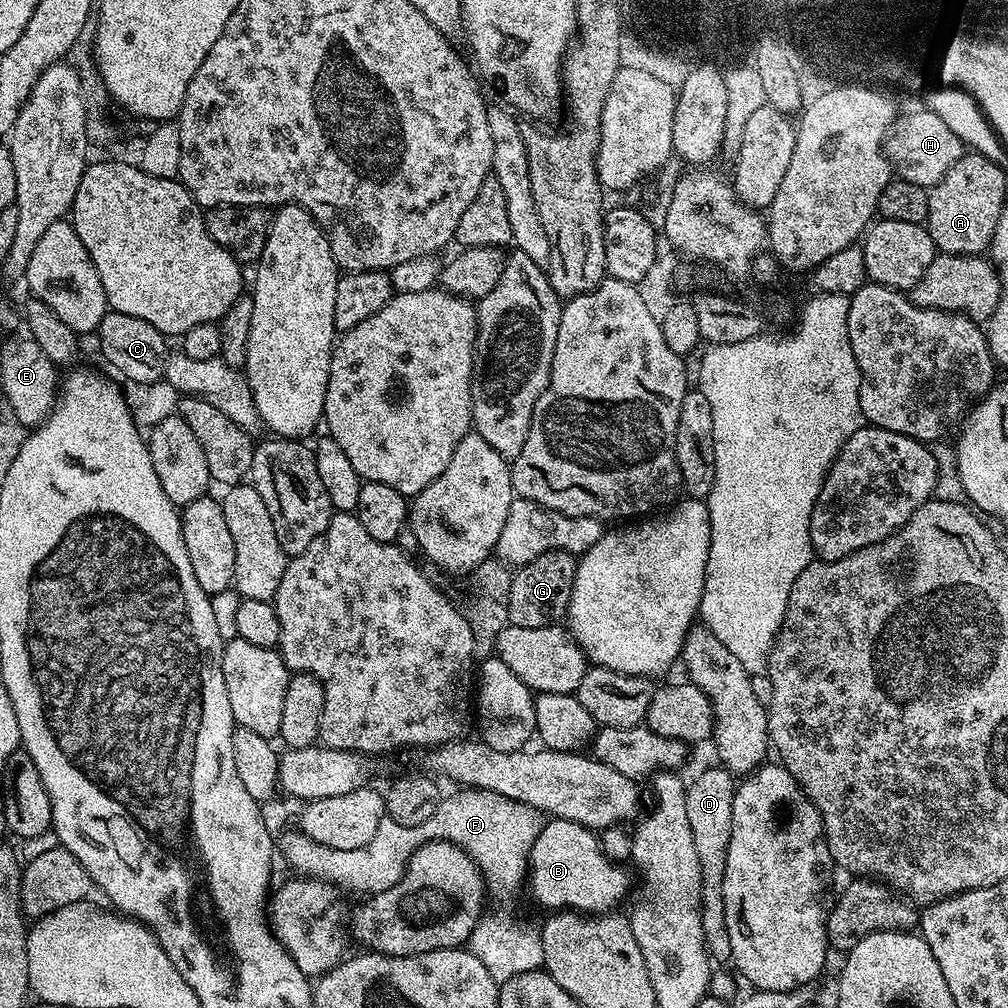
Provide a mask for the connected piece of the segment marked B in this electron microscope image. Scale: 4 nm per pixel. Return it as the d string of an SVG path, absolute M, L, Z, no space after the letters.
M549 819L532 847L530 884L532 896L547 910L571 910L581 914L608 914L628 892L628 876L609 856L601 837L593 829L569 820Z

